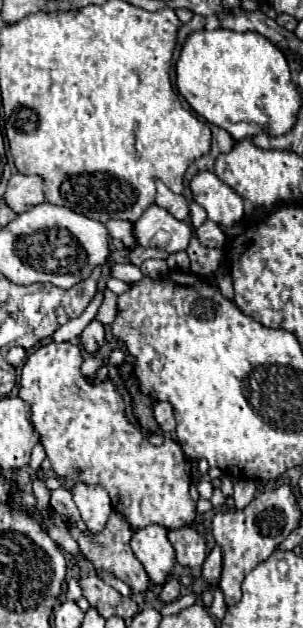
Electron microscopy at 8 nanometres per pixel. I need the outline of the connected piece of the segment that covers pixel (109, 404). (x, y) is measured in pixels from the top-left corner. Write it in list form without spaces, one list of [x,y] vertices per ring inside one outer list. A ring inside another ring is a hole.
[[[48,343],[32,351],[24,363],[20,375],[20,393],[18,397],[26,401],[32,409],[32,423],[40,433],[40,443],[46,449],[46,455],[52,463],[52,471],[58,477],[70,477],[74,481],[98,483],[102,485],[112,499],[112,507],[122,513],[134,531],[148,525],[162,525],[166,529],[186,527],[196,517],[196,505],[188,495],[190,487],[190,459],[184,455],[180,445],[174,439],[166,439],[160,447],[154,447],[146,437],[136,429],[124,413],[124,401],[114,389],[112,381],[106,379],[100,385],[90,383],[80,373],[82,349],[72,343]]]

